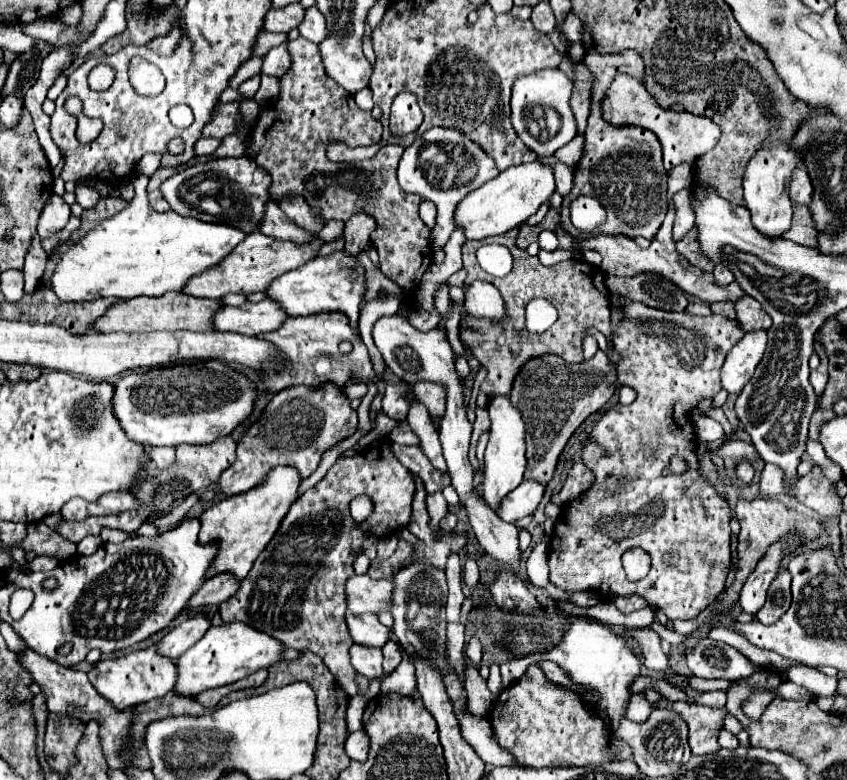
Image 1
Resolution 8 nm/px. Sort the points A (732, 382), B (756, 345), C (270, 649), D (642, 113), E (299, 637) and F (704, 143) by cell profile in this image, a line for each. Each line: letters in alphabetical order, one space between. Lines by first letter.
A B
C
D F
E

